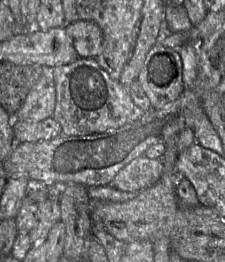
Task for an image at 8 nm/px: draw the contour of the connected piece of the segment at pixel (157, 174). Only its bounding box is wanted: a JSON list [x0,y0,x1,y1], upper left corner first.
[109,155,163,193]

